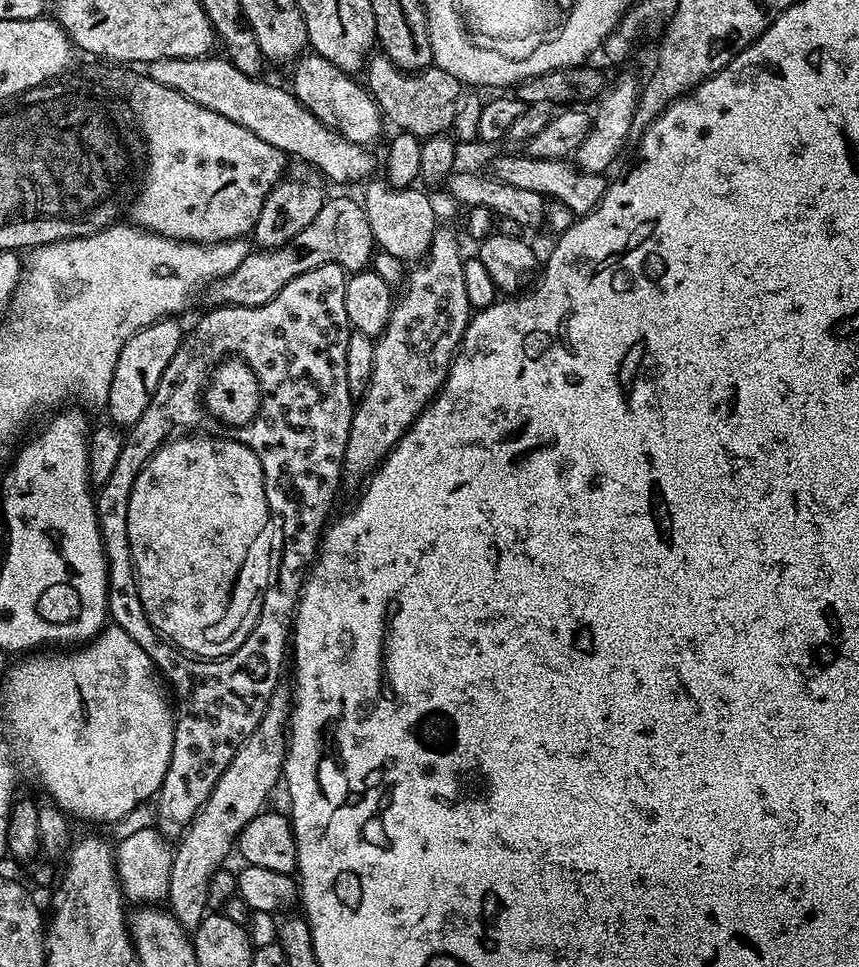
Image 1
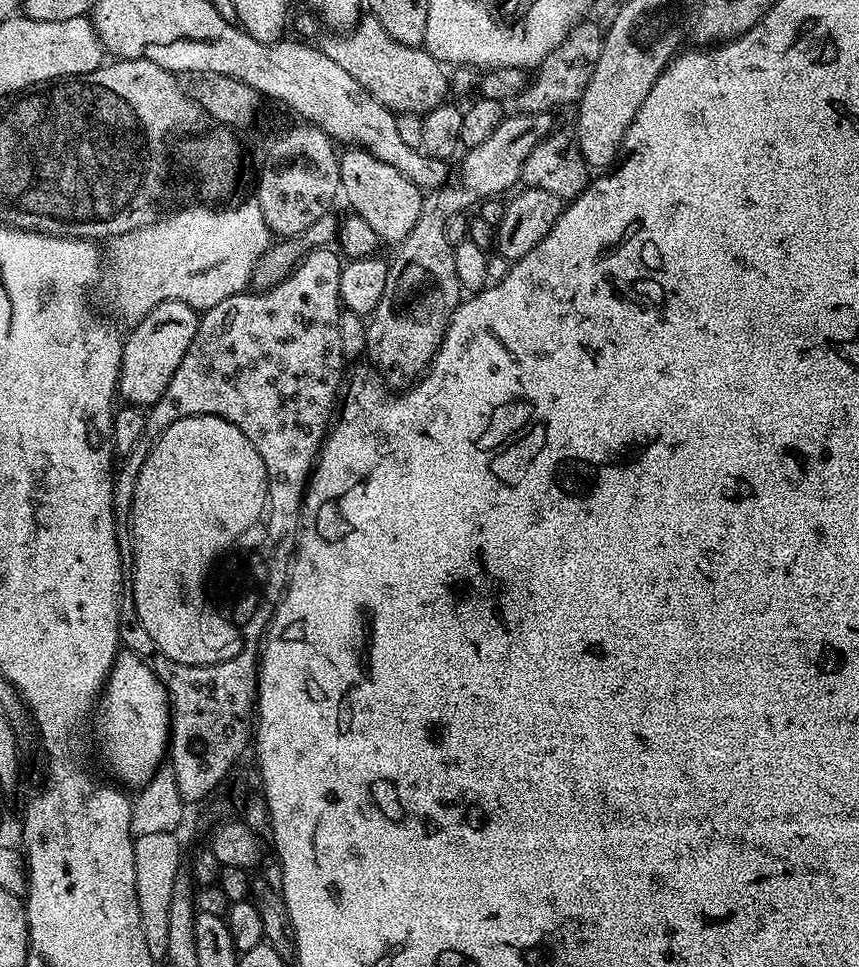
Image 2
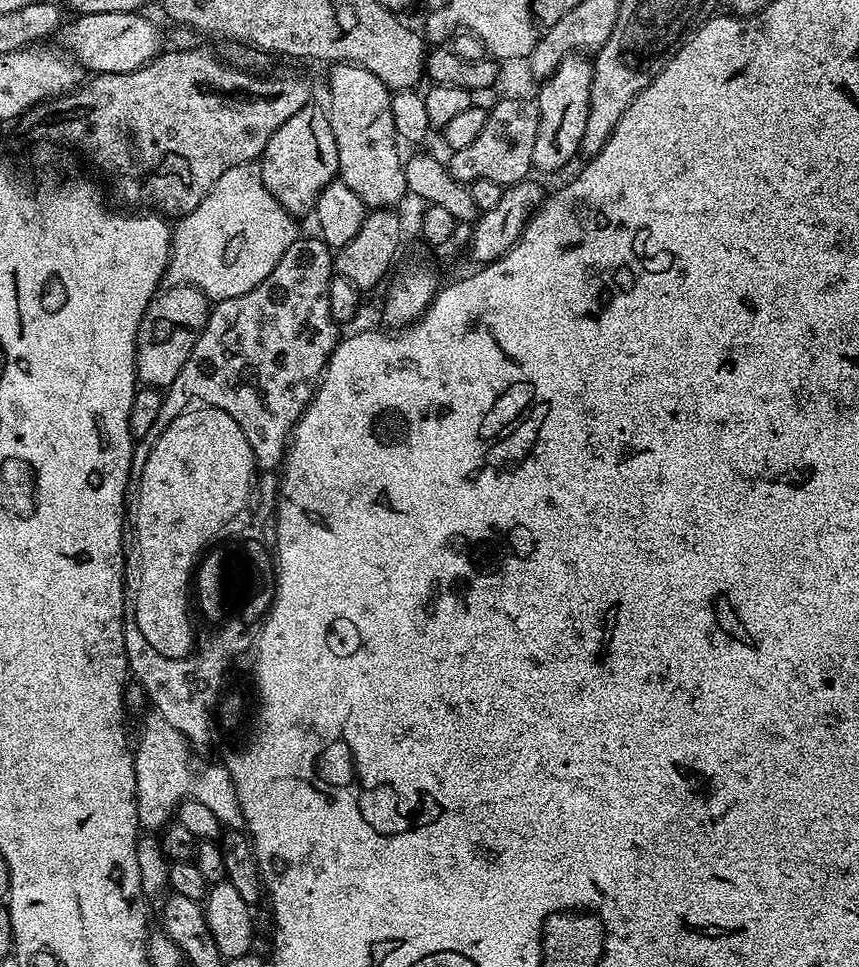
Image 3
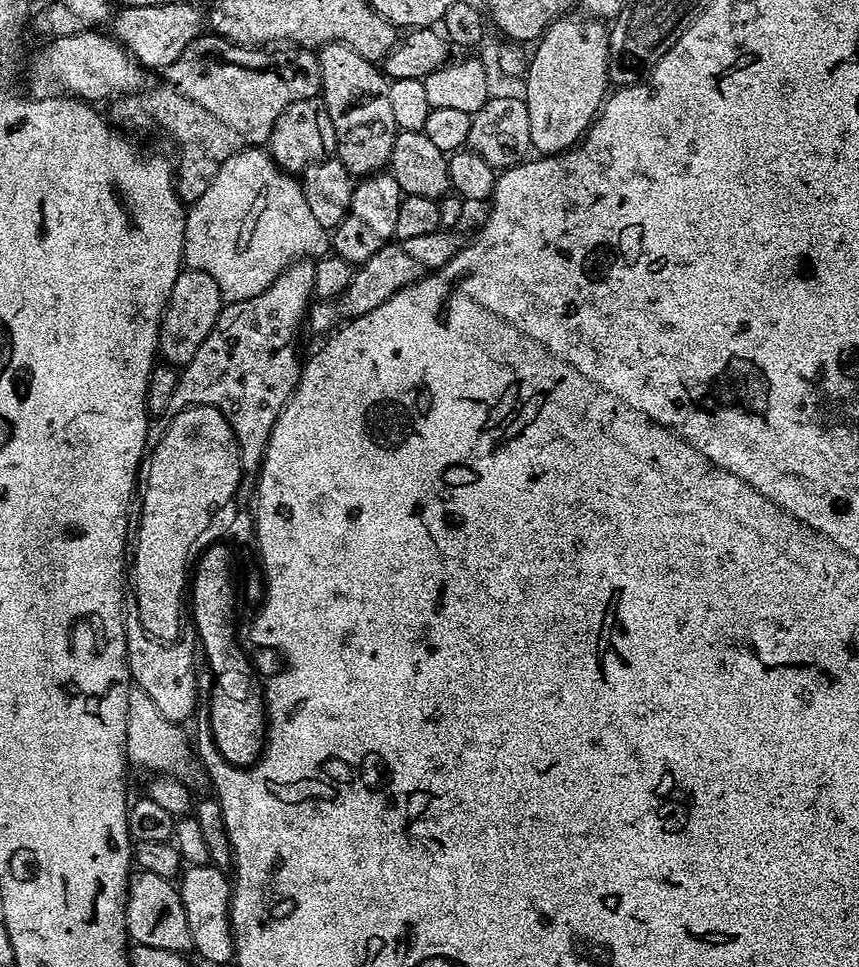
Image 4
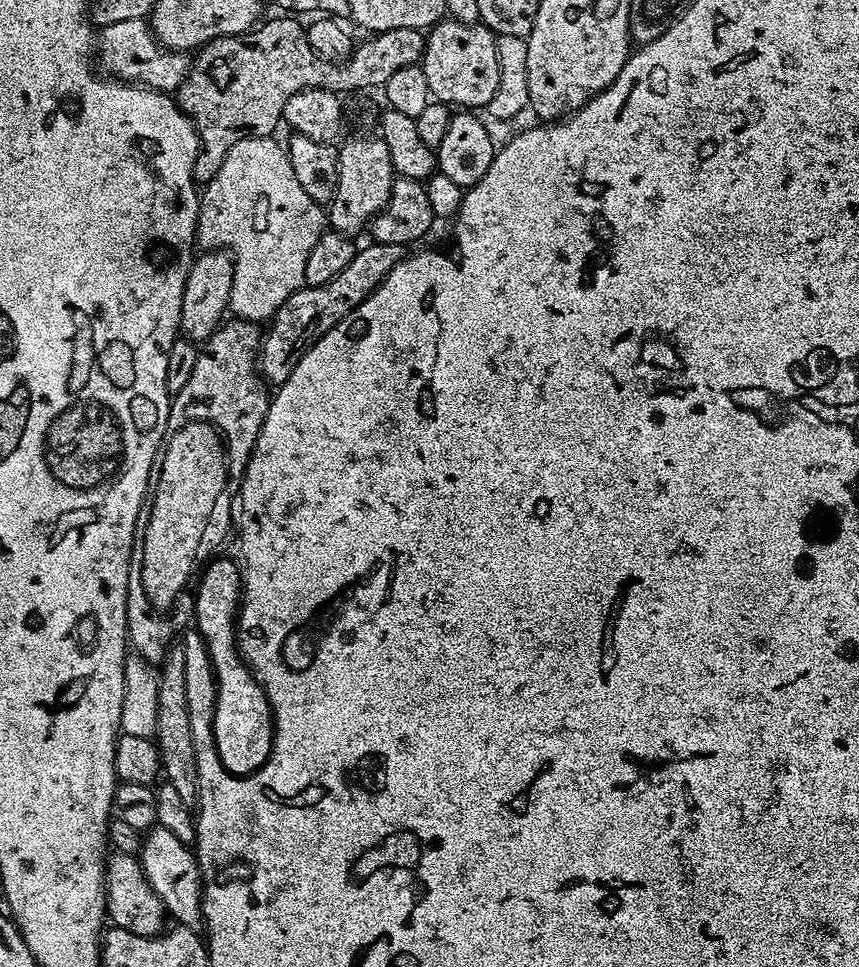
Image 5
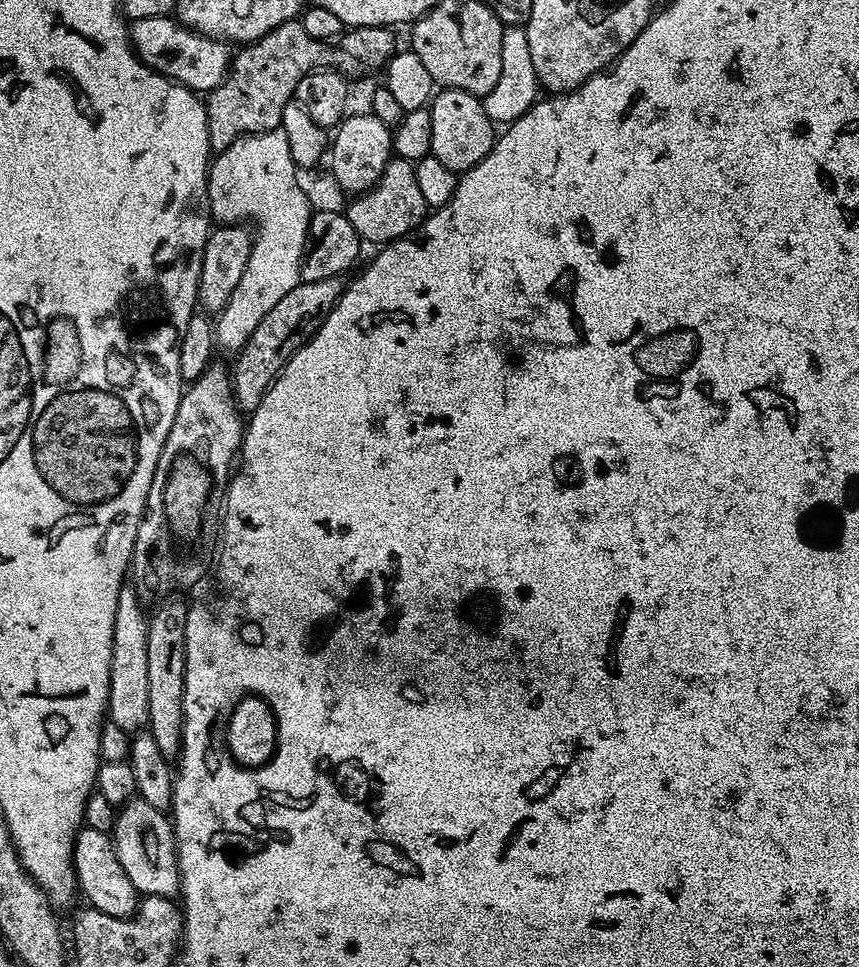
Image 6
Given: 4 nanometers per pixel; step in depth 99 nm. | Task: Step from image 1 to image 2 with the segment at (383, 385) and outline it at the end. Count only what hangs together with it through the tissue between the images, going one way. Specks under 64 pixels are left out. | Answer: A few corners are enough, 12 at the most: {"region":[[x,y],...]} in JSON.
{"region":[[519,112],[512,134],[423,193],[388,260],[366,356],[389,385],[427,369],[462,299],[446,231],[491,188],[517,187],[553,131]]}

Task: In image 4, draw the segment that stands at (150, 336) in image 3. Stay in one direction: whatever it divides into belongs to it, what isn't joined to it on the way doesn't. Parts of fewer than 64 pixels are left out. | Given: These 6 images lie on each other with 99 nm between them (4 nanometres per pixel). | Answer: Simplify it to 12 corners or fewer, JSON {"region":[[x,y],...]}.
{"region":[[189,267],[160,319],[159,355],[189,364],[225,303]]}

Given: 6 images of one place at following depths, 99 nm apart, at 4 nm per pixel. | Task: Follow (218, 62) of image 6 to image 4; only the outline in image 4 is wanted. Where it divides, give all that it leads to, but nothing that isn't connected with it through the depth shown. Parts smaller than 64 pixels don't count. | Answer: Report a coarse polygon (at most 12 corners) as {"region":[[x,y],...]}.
{"region":[[103,31],[57,36],[32,60],[40,94],[111,101],[149,69]]}

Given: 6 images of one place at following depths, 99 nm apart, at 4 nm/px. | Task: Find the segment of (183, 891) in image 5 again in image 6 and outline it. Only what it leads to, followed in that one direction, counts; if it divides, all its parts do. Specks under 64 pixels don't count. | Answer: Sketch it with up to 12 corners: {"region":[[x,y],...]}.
{"region":[[133,798],[110,833],[137,893],[180,890],[176,835],[163,811]]}

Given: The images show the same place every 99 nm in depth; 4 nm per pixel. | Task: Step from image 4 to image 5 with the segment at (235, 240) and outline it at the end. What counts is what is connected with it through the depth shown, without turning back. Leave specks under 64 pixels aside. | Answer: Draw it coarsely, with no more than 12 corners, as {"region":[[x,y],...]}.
{"region":[[272,136],[203,185],[196,242],[232,257],[231,315],[305,287],[326,212]]}

